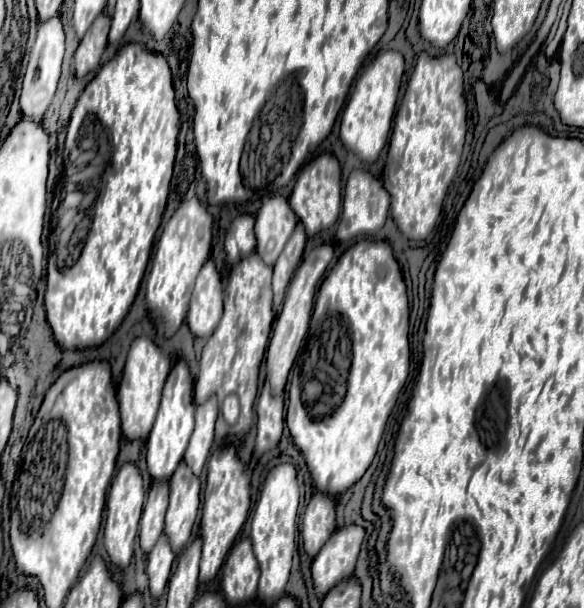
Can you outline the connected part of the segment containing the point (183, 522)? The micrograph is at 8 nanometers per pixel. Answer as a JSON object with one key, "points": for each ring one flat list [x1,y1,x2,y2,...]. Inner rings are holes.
{"points":[[181,461,169,479,169,487,171,495,165,517,165,533,175,553,179,553,191,537,191,529,199,511,199,477,195,477]]}

